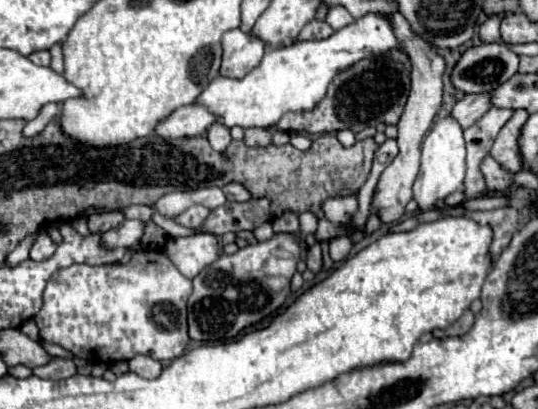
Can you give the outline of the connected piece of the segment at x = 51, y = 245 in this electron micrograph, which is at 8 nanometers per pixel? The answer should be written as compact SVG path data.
M43 228L43 230L37 232L37 238L35 238L35 242L29 250L29 258L35 260L35 262L41 262L41 260L51 258L55 254L55 250L57 250L57 244L49 238L47 228Z

